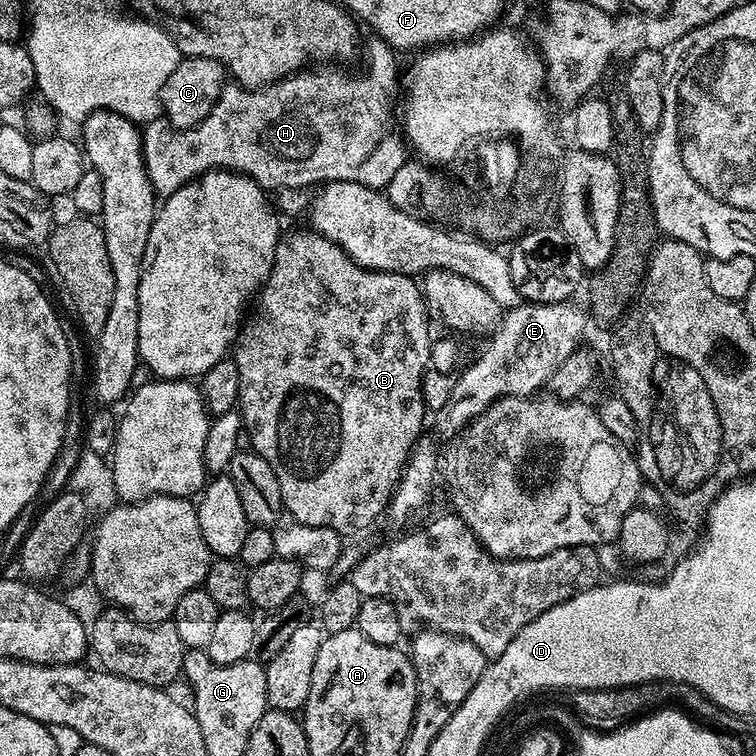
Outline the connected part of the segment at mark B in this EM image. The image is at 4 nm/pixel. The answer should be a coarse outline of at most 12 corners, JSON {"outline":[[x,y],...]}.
{"outline":[[281,235],[234,345],[284,512],[385,515],[426,409],[411,275]]}

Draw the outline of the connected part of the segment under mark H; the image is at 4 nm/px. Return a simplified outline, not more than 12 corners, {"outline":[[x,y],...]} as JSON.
{"outline":[[367,41],[267,88],[225,83],[193,128],[143,125],[152,189],[205,172],[265,190],[377,190],[388,132],[397,53]]}

